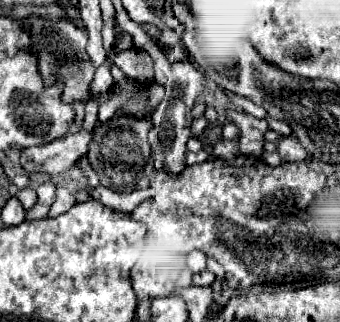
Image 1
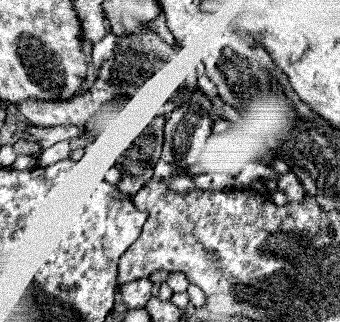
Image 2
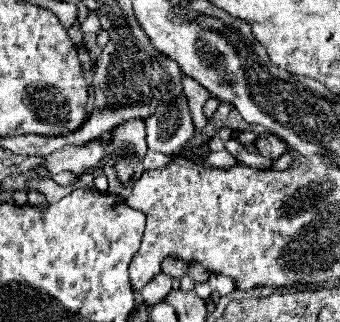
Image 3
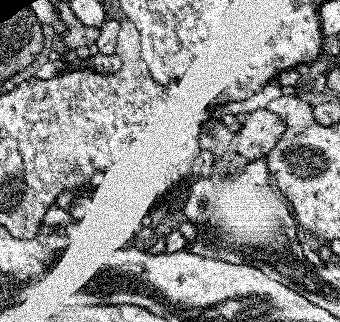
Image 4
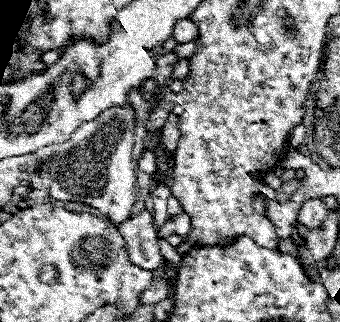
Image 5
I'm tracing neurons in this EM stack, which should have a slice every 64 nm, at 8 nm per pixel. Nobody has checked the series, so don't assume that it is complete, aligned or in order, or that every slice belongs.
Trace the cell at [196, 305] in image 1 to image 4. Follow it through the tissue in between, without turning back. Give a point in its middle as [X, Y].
[78, 35]

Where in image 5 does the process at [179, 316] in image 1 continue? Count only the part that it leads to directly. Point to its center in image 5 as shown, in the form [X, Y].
[313, 213]

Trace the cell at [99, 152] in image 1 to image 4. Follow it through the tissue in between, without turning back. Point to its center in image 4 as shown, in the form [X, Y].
[212, 136]

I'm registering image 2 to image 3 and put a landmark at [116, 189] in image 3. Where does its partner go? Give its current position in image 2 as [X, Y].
[122, 185]

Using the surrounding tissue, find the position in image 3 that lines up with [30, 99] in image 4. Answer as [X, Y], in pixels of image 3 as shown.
[255, 261]

